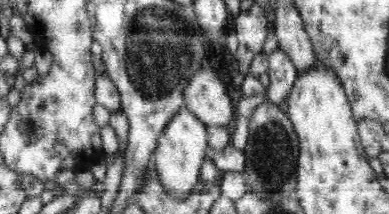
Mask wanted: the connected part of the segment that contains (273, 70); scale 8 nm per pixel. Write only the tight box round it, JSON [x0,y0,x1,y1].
[265,47,298,106]

